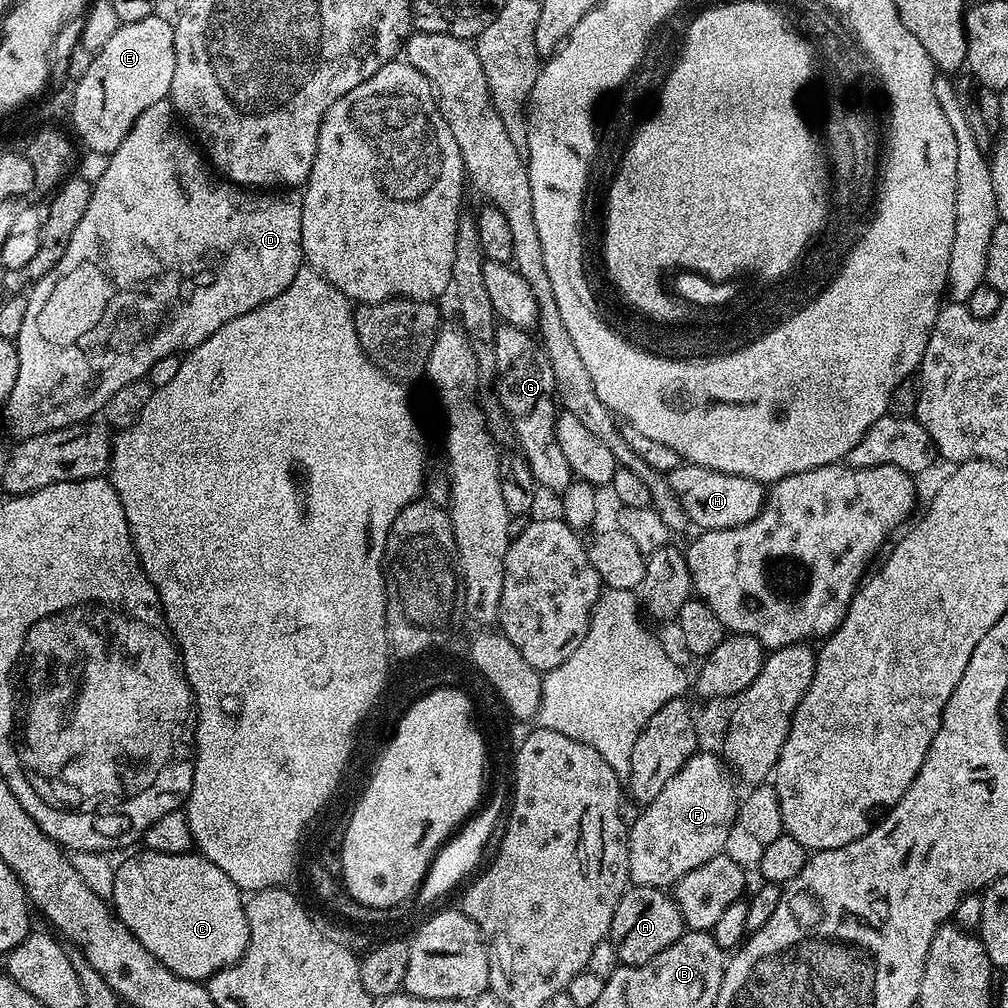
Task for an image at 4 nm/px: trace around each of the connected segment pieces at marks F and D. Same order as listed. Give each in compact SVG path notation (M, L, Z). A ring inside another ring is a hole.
M697 751L680 767L678 774L662 786L658 798L643 805L639 809L640 817L633 824L631 821L628 828L628 878L633 885L671 889L683 876L690 874L690 870L723 853L727 834L737 823L738 794L736 796L736 788L732 785L733 773L717 753L716 756L712 752Z
M168 100L154 102L150 110L142 110L142 114L138 114L126 138L122 138L120 145L108 156L106 174L102 174L102 178L98 178L98 182L92 185L90 206L86 206L82 222L78 222L78 227L74 229L74 234L66 246L66 254L62 254L62 262L58 262L58 266L54 266L50 274L46 274L37 284L33 284L27 293L26 319L22 321L22 330L18 330L14 341L20 363L18 382L14 382L14 390L10 390L8 399L2 404L8 432L16 436L17 441L62 430L71 424L91 421L95 417L92 416L95 412L96 415L103 413L106 402L110 402L110 397L118 390L122 390L122 386L145 379L150 366L154 366L158 358L187 354L202 342L206 342L210 334L226 326L226 322L270 302L270 298L278 298L278 294L282 294L282 290L286 290L286 286L294 282L294 274L298 274L305 263L302 250L303 195L296 190L253 190L251 187L234 184L227 178L221 178L214 174L205 157L198 151L197 145L191 139L188 141L176 129L176 123L178 123L177 117Z

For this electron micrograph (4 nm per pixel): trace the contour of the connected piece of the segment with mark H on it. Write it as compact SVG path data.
M687 462L667 473L667 478L670 490L674 490L678 502L682 502L682 510L686 510L689 521L700 530L737 528L758 518L764 508L766 488L754 478L742 478Z

